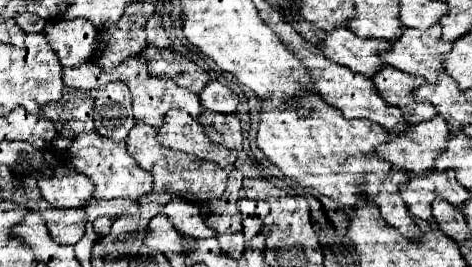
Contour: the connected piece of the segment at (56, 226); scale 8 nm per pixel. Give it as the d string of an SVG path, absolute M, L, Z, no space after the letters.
M47 208L41 212L49 234L59 244L77 244L85 234L85 210L65 210L65 208Z

